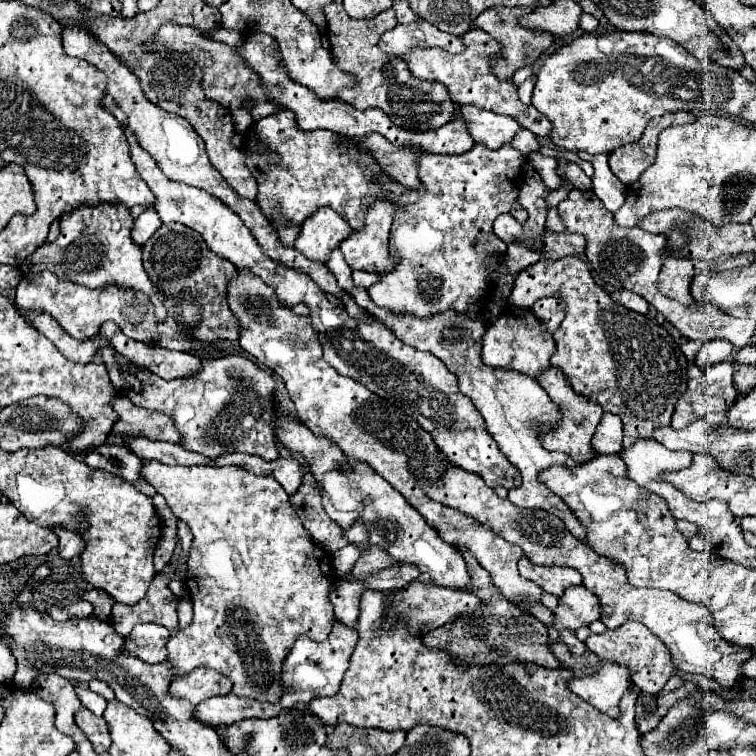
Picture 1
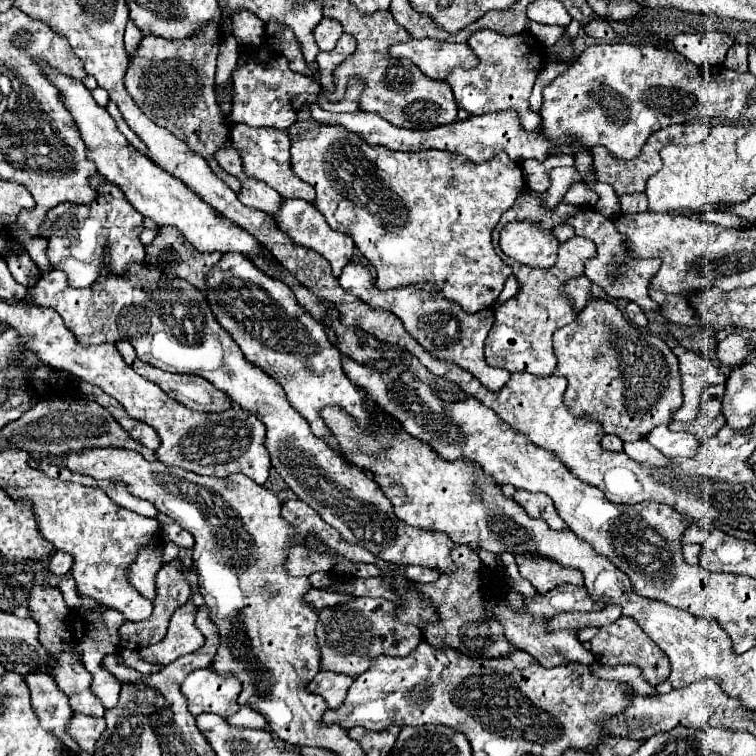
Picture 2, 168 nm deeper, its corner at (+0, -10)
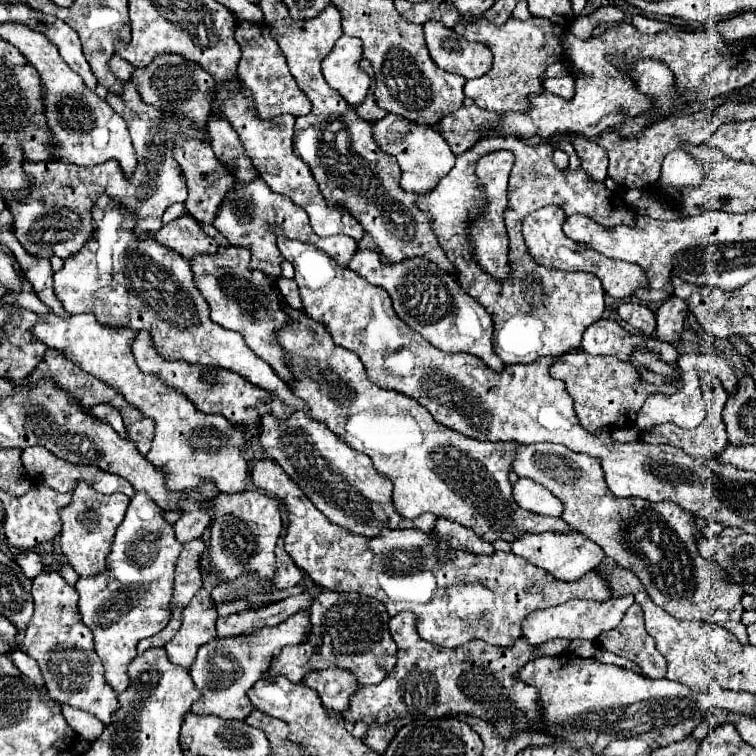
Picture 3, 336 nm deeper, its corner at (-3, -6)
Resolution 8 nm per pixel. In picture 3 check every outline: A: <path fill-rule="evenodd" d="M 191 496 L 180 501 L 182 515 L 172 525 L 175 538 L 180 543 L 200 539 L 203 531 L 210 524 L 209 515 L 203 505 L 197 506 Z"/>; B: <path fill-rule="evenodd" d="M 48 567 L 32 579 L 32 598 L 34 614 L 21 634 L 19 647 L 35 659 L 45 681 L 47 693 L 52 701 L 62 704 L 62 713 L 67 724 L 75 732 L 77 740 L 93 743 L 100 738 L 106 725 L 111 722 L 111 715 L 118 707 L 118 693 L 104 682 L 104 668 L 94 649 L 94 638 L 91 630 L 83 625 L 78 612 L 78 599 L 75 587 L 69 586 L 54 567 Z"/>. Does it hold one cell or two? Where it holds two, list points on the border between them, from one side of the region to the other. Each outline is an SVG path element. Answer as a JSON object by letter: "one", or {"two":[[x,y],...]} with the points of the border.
{"A":"one","B":{"two":[[62,705],[68,704],[72,707],[85,709],[93,713],[105,725]]}}

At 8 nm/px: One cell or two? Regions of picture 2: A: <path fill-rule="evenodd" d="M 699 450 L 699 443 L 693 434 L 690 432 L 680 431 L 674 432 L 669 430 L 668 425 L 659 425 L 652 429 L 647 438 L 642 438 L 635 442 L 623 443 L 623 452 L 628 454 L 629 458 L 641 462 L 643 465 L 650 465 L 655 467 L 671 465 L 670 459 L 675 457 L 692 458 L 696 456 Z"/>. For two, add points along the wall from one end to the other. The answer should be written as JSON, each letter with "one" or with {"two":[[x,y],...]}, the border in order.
{"A":{"two":[[646,439],[658,450],[669,459]]}}

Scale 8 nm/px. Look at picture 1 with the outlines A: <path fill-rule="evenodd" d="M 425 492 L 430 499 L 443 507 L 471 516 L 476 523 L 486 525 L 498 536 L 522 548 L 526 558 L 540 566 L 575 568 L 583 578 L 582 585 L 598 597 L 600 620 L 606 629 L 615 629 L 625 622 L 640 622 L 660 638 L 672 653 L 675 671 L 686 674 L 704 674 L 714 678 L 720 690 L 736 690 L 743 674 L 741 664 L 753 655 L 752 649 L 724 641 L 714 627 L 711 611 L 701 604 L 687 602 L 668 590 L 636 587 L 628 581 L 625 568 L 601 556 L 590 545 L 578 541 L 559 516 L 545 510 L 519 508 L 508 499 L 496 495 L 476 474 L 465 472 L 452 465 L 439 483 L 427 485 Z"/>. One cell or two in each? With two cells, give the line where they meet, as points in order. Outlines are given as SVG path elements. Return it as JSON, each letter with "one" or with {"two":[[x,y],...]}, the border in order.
{"A":"one"}

